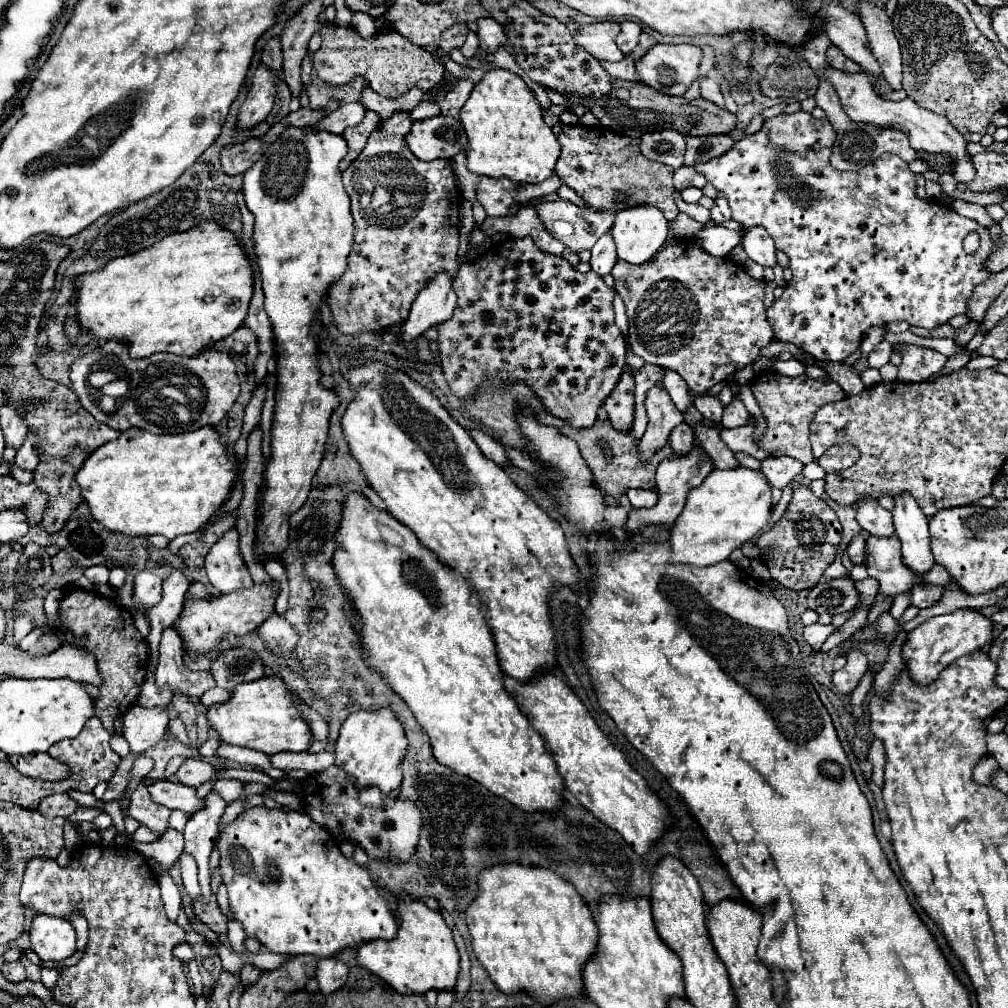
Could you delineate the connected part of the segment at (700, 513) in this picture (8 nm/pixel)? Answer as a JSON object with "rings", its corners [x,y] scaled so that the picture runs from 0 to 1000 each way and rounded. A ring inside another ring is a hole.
{"rings":[[[731,462],[725,466],[707,466],[693,484],[686,486],[682,492],[682,500],[674,514],[670,516],[670,522],[666,526],[666,544],[668,552],[666,558],[676,558],[676,560],[686,560],[686,562],[705,562],[715,556],[721,556],[723,550],[745,536],[749,530],[753,530],[765,516],[765,482],[755,466],[745,466],[739,462]]]}

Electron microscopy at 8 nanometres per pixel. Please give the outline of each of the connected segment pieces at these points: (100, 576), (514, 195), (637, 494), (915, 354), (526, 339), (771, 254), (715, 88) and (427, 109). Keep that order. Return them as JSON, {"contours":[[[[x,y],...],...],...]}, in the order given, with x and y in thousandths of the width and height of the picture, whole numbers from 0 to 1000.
{"contours":[[[[90,562],[84,565],[84,571],[88,573],[90,579],[106,579],[108,565],[104,562]]],[[[553,171],[547,173],[537,183],[509,183],[503,177],[483,177],[479,175],[473,183],[473,198],[479,202],[483,214],[503,214],[509,202],[521,202],[531,196],[551,192],[559,185]]],[[[624,484],[622,486],[622,494],[630,504],[648,504],[654,496],[654,490],[650,486],[632,486],[632,484]]],[[[890,341],[888,347],[894,351],[896,357],[890,371],[890,375],[896,379],[922,377],[926,371],[930,371],[936,365],[939,357],[939,353],[910,341]]],[[[507,234],[477,250],[475,258],[455,266],[449,282],[455,294],[453,306],[443,319],[436,321],[436,359],[449,391],[467,395],[473,381],[483,373],[491,383],[519,377],[533,389],[547,411],[564,417],[568,425],[586,423],[592,415],[592,405],[602,389],[610,385],[610,377],[620,365],[620,337],[608,319],[610,288],[588,268],[576,272],[557,254],[535,248],[525,234]]],[[[745,224],[737,230],[737,246],[745,258],[755,264],[767,264],[769,258],[769,242],[763,230],[755,224]]],[[[708,72],[703,75],[701,74],[699,77],[694,83],[695,96],[718,108],[719,100],[715,92],[714,84],[708,76]]],[[[418,101],[418,103],[414,103],[406,113],[408,113],[410,119],[424,119],[424,117],[434,115],[436,111],[438,111],[436,103],[424,103],[424,101]]]]}

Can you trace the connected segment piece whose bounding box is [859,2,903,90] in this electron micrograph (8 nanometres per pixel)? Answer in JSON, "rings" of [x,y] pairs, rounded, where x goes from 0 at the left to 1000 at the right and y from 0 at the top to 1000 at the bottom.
{"rings":[[[854,2],[852,4],[852,16],[858,24],[860,38],[864,44],[864,50],[874,63],[874,75],[880,79],[880,83],[886,89],[894,89],[894,46],[886,34],[884,20],[880,18],[876,8],[866,6],[866,2]]]}

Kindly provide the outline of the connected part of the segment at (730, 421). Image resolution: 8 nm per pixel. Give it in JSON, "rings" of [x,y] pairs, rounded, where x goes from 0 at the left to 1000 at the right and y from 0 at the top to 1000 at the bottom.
{"rings":[[[727,393],[725,401],[719,403],[719,411],[717,411],[715,421],[719,425],[733,425],[733,423],[737,423],[741,419],[741,413],[743,413],[743,409],[741,409],[739,401],[735,399],[735,395]]]}

